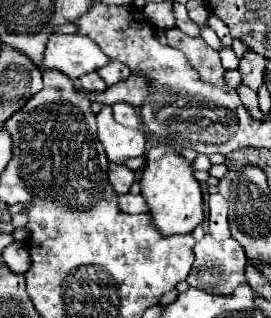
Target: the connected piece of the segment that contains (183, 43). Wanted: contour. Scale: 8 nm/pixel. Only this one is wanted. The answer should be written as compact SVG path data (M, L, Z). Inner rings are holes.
M170 29L166 31L168 43L174 49L180 49L186 59L190 61L190 65L202 75L202 79L206 79L208 83L214 85L224 85L224 73L226 69L220 63L220 55L208 47L204 43L204 39L194 39L194 37L186 37L182 31L178 29Z

